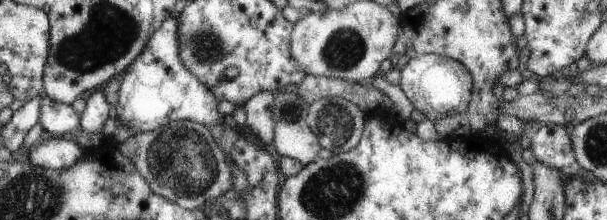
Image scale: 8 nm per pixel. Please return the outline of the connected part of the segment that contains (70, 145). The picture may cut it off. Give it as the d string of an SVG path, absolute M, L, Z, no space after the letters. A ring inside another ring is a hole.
M71 137L41 139L30 148L29 162L46 169L64 171L82 159L83 149Z

